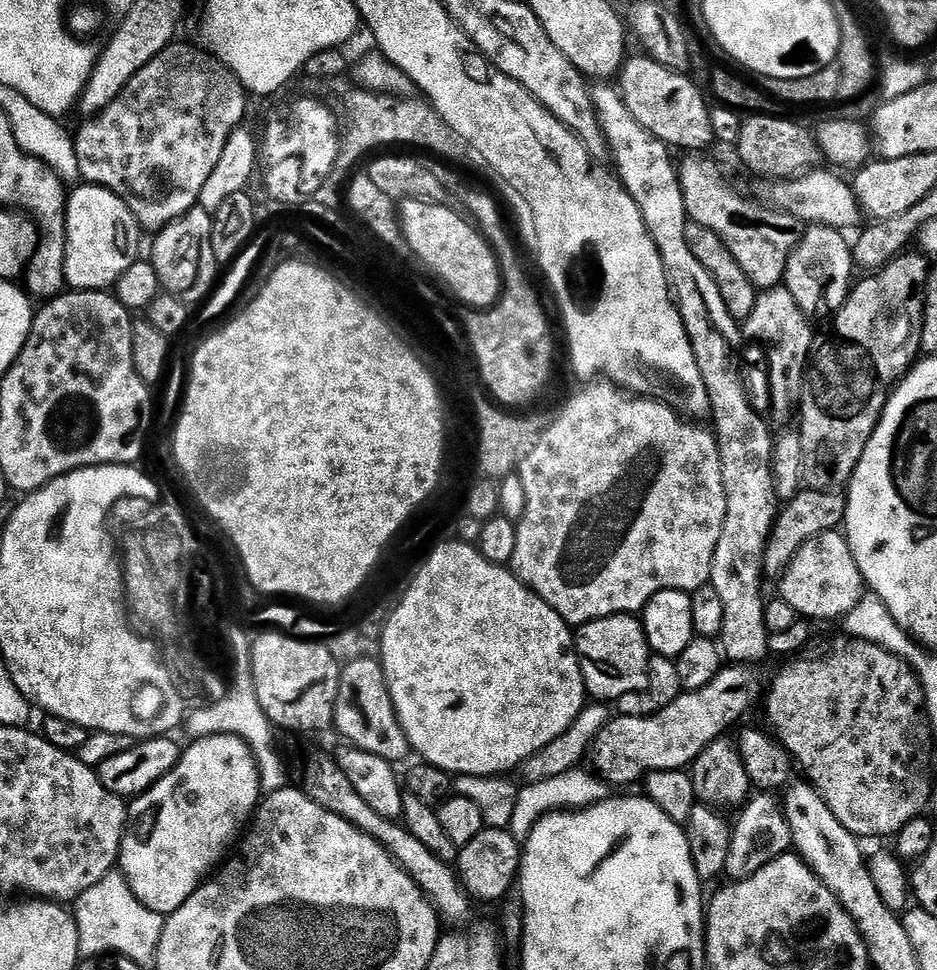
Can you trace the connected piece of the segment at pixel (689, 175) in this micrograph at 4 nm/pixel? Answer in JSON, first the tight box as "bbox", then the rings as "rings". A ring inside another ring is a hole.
{"bbox":[678,154,802,290],"rings":[[[708,154],[685,155],[683,157],[685,160],[681,159],[678,164],[680,185],[682,186],[689,221],[698,226],[706,226],[706,230],[714,230],[714,234],[718,234],[718,238],[722,238],[722,242],[726,242],[726,250],[730,250],[730,254],[734,254],[738,266],[742,266],[742,270],[746,270],[746,278],[750,278],[750,282],[754,282],[757,290],[777,287],[784,279],[786,262],[790,258],[794,246],[800,241],[802,235],[801,221],[790,215],[789,212],[782,212],[775,206],[767,208],[766,205],[759,204],[758,201],[751,200],[748,196],[743,196],[724,177],[723,170],[710,157],[704,155]]]}

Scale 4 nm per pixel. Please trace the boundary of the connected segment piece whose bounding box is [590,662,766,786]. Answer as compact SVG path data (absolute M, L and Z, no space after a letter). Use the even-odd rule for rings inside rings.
M729 663L701 689L681 691L676 700L652 716L617 715L592 743L590 764L597 776L609 786L632 784L658 770L687 769L716 739L723 737L766 692L766 680L755 663Z

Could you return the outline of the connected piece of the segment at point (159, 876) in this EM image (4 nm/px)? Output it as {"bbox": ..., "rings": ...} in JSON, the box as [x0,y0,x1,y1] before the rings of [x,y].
{"bbox":[118,736,262,918],"rings":[[[207,736],[191,741],[187,746],[189,748],[181,751],[177,764],[155,786],[127,805],[128,822],[124,826],[118,861],[119,871],[138,902],[165,918],[178,910],[178,906],[182,906],[225,859],[224,851],[237,843],[262,799],[260,768],[243,740],[236,736]]]}

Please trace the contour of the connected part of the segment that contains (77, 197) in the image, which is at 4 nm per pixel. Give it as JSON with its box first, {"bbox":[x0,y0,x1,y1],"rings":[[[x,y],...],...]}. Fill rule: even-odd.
{"bbox":[64,183,142,290],"rings":[[[81,183],[71,189],[66,214],[66,266],[64,278],[72,290],[108,290],[141,255],[142,229],[130,206],[108,188]]]}

